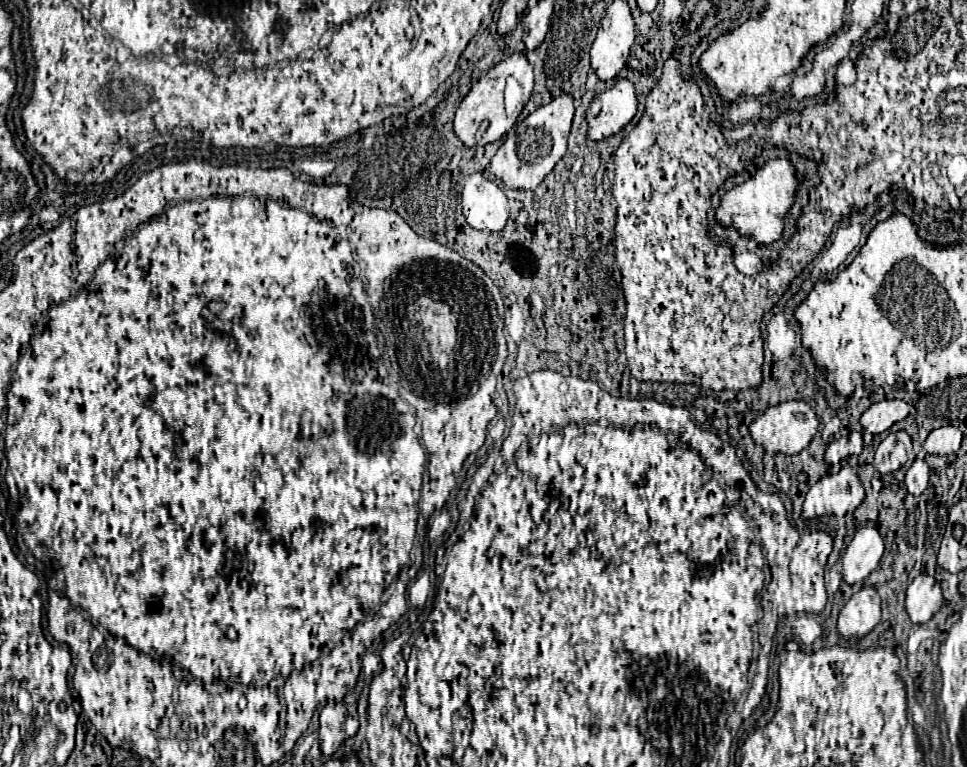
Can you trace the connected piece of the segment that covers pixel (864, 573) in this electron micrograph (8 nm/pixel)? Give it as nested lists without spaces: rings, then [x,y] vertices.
[[[865,527],[859,529],[853,541],[847,545],[841,563],[843,563],[843,579],[849,585],[865,581],[881,561],[881,545],[883,539],[877,529]]]

